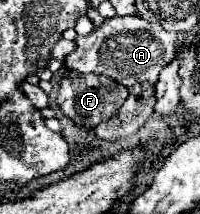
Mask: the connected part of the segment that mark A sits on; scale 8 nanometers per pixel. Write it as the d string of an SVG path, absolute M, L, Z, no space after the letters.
M114 16L92 30L88 36L76 38L78 48L64 60L66 68L80 74L110 76L118 84L132 88L134 84L156 84L158 74L178 54L178 34L164 30L160 24L150 24L138 16Z

